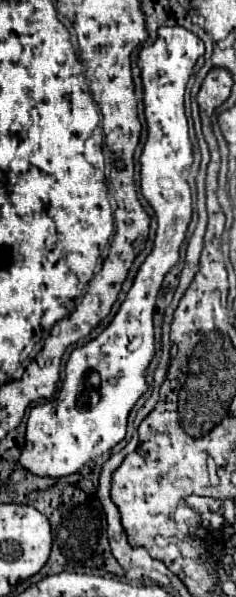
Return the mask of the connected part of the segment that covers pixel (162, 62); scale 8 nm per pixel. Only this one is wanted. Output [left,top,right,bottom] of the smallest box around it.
[21,27,205,477]

